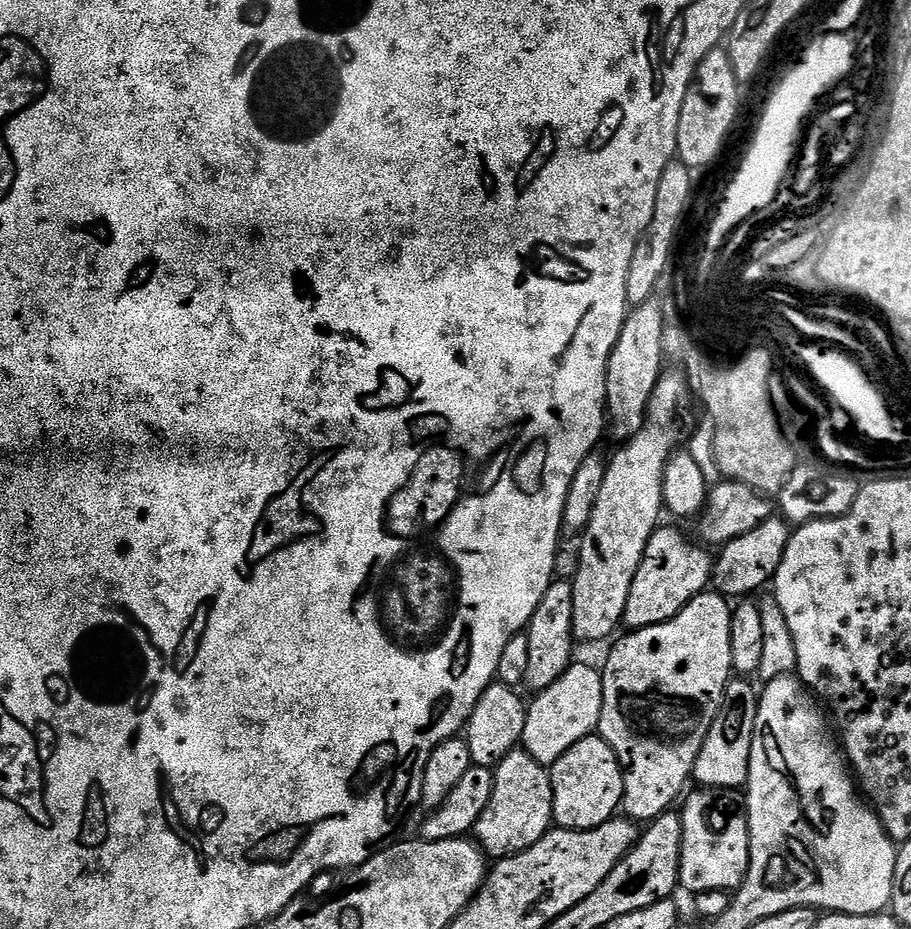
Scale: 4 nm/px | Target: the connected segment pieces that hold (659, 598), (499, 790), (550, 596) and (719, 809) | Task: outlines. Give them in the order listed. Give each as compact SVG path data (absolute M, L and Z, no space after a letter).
M657 527L644 551L638 574L630 586L623 627L628 630L650 628L672 620L695 596L709 587L714 567L709 549L695 539L687 540L676 528Z
M527 754L510 755L495 765L490 802L486 810L482 810L474 829L479 847L489 857L517 856L537 844L553 824L552 778L549 769Z
M553 579L546 594L542 594L542 602L538 602L538 610L534 610L526 629L530 642L530 658L527 661L524 684L532 687L532 690L543 690L550 687L559 676L563 676L574 660L572 657L574 594L571 583L567 579L565 581L560 579Z
M716 790L699 791L683 801L680 888L688 891L688 894L739 889L748 873L750 858L748 813L745 805L735 804L728 797L731 795Z

